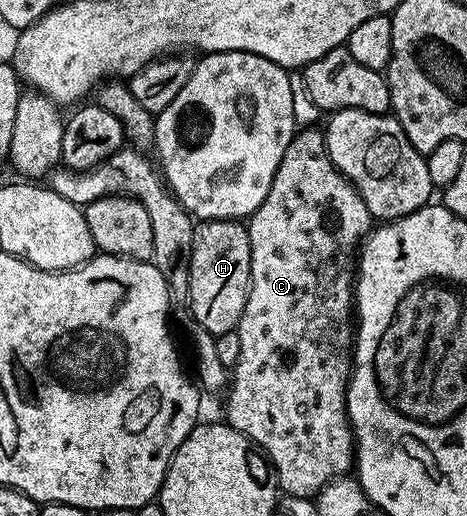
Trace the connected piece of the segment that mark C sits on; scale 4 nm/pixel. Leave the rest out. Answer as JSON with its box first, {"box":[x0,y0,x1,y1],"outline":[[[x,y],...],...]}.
{"box":[226,129,374,498],"outline":[[[300,129],[292,136],[290,145],[286,145],[286,153],[282,153],[282,161],[278,165],[278,169],[274,173],[274,181],[270,181],[270,193],[266,193],[266,201],[262,201],[262,205],[258,205],[258,209],[253,215],[248,216],[246,220],[248,236],[250,237],[250,277],[248,278],[248,296],[246,297],[246,305],[242,309],[242,317],[240,324],[236,327],[238,333],[238,357],[236,358],[235,367],[230,371],[230,386],[226,392],[228,398],[228,415],[226,422],[234,429],[238,429],[247,437],[259,450],[263,451],[273,472],[274,478],[278,484],[279,490],[285,496],[296,495],[299,498],[315,497],[320,494],[321,489],[328,484],[330,479],[343,476],[344,471],[353,466],[354,463],[354,440],[348,422],[348,414],[346,412],[346,392],[348,390],[348,376],[352,370],[352,353],[354,350],[354,259],[348,254],[355,252],[361,246],[362,240],[373,230],[374,220],[372,215],[366,209],[366,201],[362,201],[362,197],[356,192],[356,187],[340,170],[334,166],[328,159],[328,150],[324,144],[324,132],[320,129]]]}

